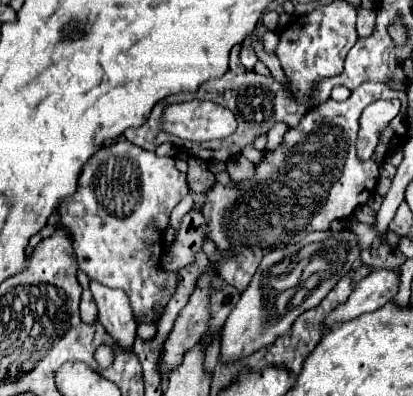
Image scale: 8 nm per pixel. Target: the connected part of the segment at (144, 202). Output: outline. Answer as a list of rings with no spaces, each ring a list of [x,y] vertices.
[[[118,139],[112,145],[104,145],[82,169],[82,189],[78,185],[78,191],[64,199],[60,203],[60,227],[66,227],[74,239],[74,251],[78,257],[78,267],[84,271],[90,279],[96,279],[98,283],[104,283],[106,287],[118,287],[124,289],[130,307],[134,311],[136,323],[152,323],[156,325],[162,317],[162,313],[154,311],[156,305],[162,309],[176,293],[180,275],[178,271],[166,271],[162,267],[160,255],[164,251],[162,245],[162,233],[168,227],[170,211],[188,195],[188,181],[186,173],[178,171],[172,159],[158,159],[154,153],[132,145],[126,139]]]

